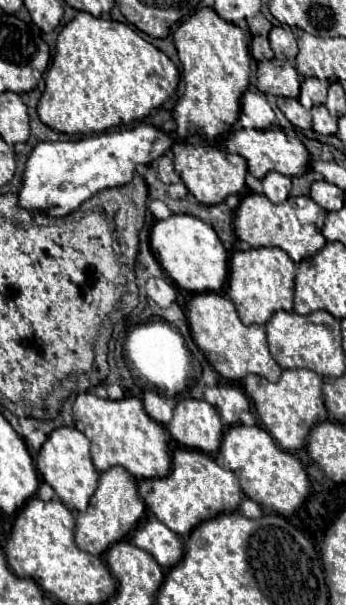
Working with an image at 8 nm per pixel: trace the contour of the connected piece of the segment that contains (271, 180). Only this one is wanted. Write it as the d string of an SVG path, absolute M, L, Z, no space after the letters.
M268 173L262 179L262 185L264 185L264 195L272 203L284 203L288 199L288 195L290 195L290 189L292 189L290 177L280 175L280 173Z

